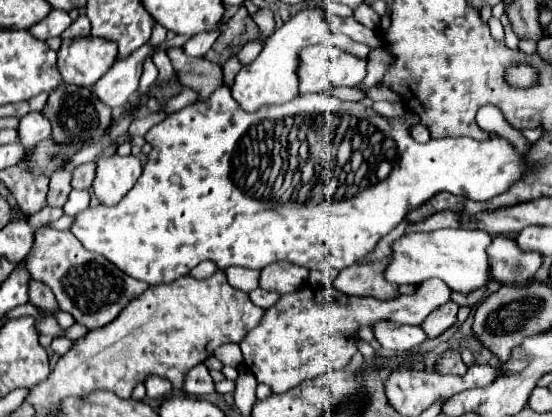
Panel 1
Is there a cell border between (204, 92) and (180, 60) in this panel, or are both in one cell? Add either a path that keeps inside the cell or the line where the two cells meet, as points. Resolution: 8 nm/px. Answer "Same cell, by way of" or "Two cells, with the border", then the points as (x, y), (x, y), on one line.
Same cell, by way of (192, 76)

